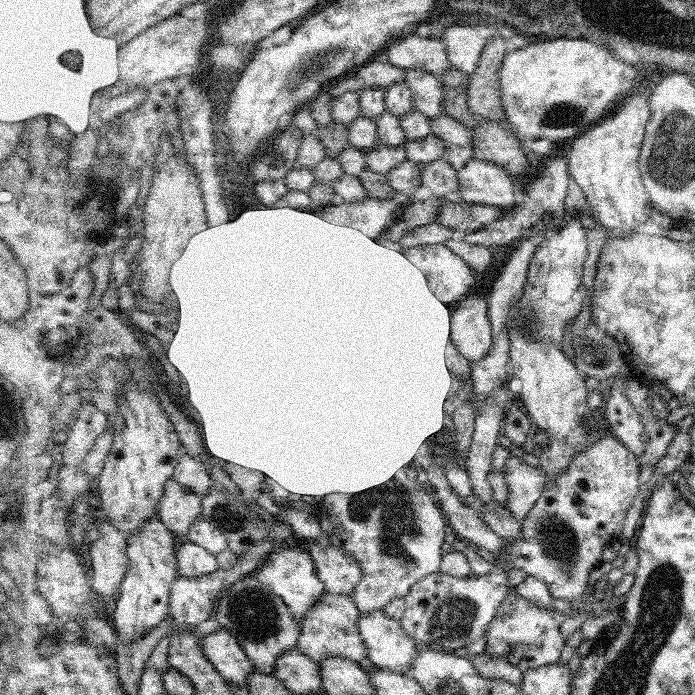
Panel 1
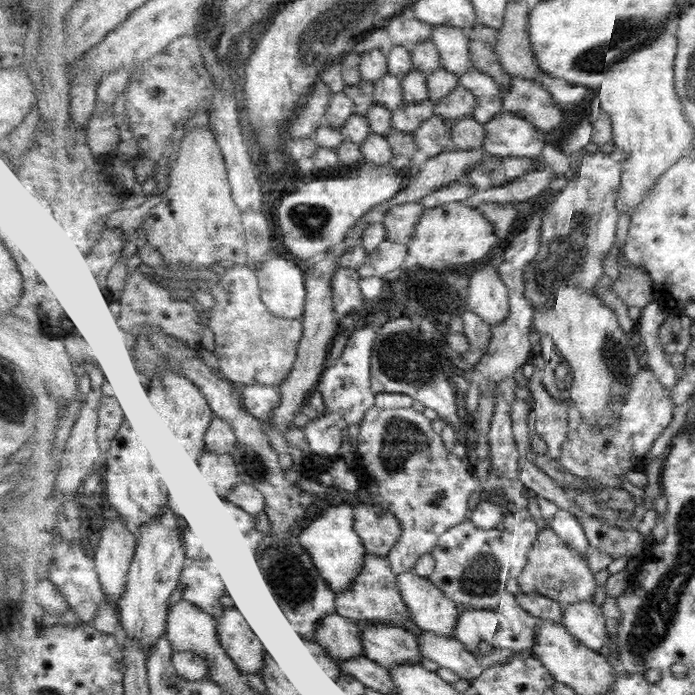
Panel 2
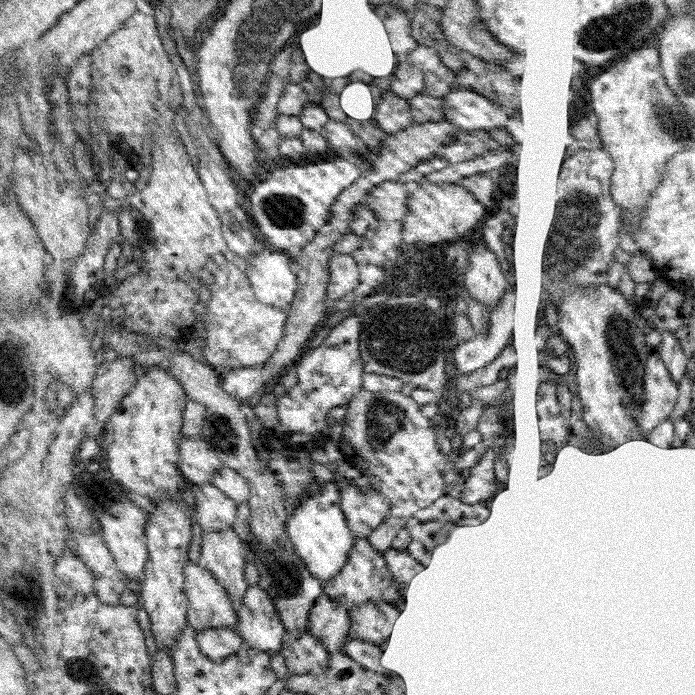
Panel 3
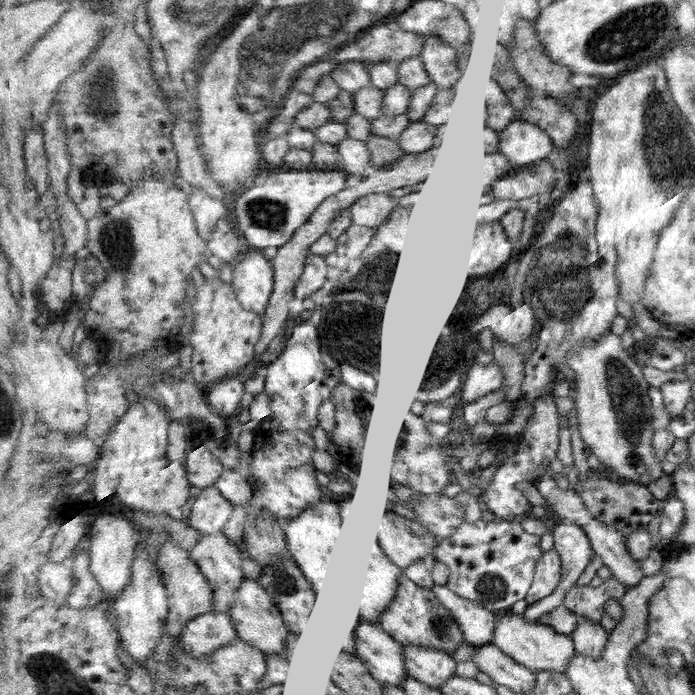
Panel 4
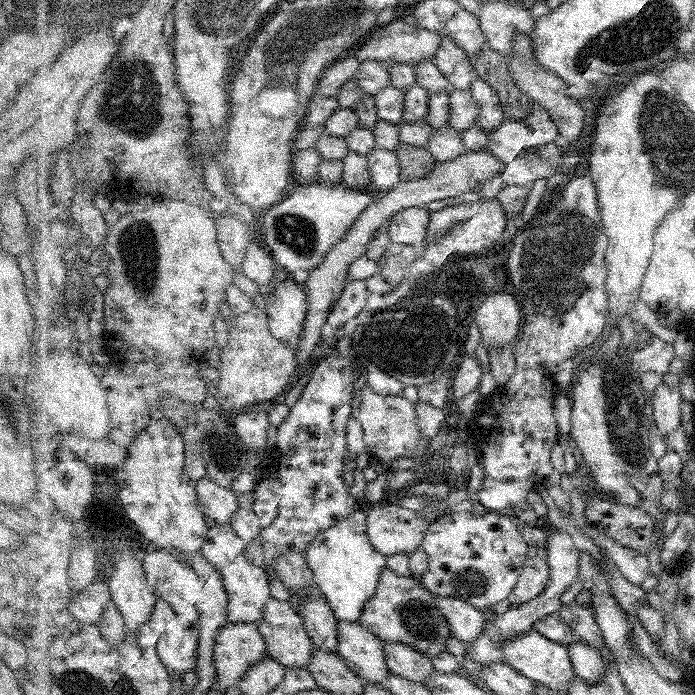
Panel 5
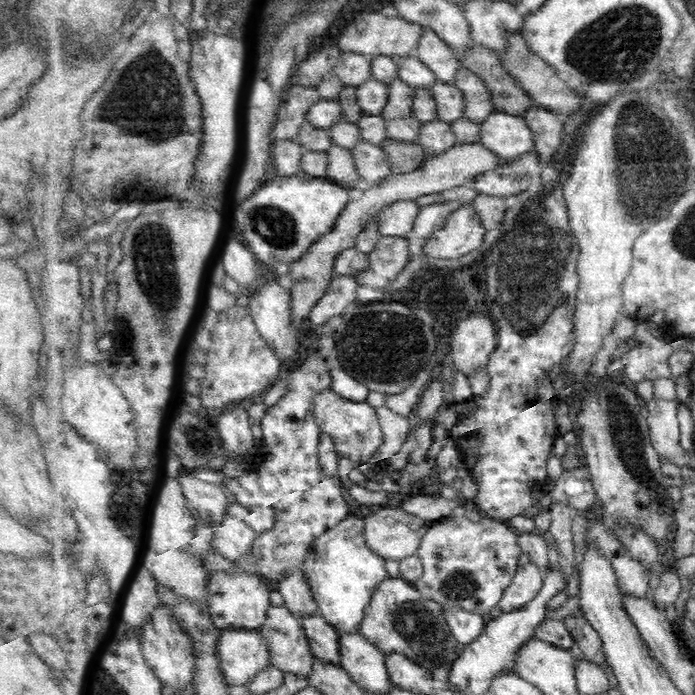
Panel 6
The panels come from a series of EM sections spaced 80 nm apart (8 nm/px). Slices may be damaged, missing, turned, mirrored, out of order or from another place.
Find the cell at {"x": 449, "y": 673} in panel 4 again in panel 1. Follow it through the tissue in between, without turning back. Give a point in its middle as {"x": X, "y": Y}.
{"x": 344, "y": 681}

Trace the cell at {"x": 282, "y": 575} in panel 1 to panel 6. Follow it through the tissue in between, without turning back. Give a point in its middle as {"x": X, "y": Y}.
{"x": 344, "y": 571}

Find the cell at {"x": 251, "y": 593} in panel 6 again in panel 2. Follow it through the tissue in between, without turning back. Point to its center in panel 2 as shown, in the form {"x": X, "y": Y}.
{"x": 206, "y": 581}

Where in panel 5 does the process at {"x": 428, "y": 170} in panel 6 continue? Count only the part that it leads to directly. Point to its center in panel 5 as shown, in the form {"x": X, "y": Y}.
{"x": 466, "y": 175}

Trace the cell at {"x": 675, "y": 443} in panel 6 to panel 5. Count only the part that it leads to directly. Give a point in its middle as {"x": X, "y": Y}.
{"x": 667, "y": 402}

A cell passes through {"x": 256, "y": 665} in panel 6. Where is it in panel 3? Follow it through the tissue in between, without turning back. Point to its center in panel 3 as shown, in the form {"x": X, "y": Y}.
{"x": 217, "y": 645}

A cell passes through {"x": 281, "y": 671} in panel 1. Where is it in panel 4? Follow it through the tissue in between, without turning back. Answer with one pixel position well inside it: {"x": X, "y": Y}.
{"x": 382, "y": 653}

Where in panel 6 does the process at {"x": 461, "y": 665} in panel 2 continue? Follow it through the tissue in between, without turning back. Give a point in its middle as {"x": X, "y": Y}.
{"x": 510, "y": 689}

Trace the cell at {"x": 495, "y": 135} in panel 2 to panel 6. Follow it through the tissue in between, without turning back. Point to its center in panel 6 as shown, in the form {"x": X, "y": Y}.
{"x": 509, "y": 137}

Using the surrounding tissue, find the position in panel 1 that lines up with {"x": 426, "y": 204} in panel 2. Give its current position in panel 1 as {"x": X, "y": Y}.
{"x": 410, "y": 246}

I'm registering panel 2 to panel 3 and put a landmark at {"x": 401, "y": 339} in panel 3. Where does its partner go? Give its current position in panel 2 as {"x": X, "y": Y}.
{"x": 405, "y": 357}

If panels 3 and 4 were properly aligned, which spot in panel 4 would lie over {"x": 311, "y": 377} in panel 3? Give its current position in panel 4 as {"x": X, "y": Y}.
{"x": 281, "y": 379}

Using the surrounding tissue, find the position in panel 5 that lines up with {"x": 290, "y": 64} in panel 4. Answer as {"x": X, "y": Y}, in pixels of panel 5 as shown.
{"x": 310, "y": 66}

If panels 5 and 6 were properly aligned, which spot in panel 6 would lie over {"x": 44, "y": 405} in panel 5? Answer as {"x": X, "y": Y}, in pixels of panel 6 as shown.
{"x": 57, "y": 404}

